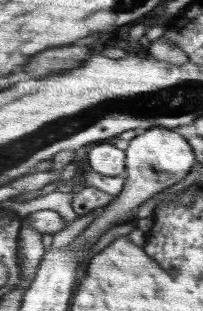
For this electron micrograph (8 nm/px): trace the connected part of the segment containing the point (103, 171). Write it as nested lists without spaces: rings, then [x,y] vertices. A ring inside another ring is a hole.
[[[97,143],[88,153],[88,163],[103,176],[114,177],[125,170],[126,156],[122,149],[110,143]]]

